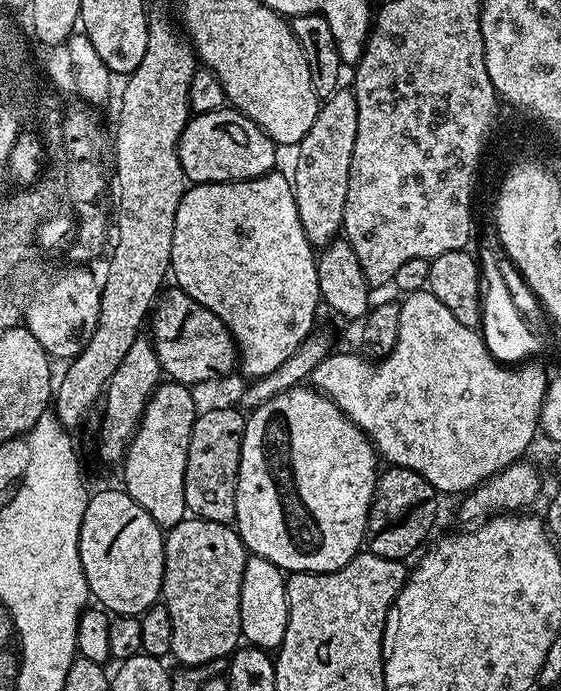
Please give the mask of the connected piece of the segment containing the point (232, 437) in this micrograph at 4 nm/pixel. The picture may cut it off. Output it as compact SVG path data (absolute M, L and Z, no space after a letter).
M239 407L212 408L209 412L201 411L194 422L194 430L190 434L190 450L186 454L186 478L184 479L184 506L195 519L209 520L219 524L231 525L236 519L236 487L238 486L238 474L240 473L240 451L242 450L242 438L244 437L244 422L246 416Z

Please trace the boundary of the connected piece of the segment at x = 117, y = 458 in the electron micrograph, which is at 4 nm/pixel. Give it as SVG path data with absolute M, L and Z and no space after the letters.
M148 338L136 340L134 346L130 346L126 358L122 358L122 366L114 370L102 397L104 417L100 420L100 441L96 444L96 452L106 463L119 465L123 461L128 444L138 430L142 414L160 383L162 369L155 343Z

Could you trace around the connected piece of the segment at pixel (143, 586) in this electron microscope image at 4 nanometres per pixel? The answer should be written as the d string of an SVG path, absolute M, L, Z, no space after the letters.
M123 490L117 492L100 492L89 495L88 505L86 506L86 514L82 518L82 530L80 531L80 557L82 558L82 570L86 574L86 582L91 599L97 605L104 608L105 611L113 615L122 616L139 616L146 609L153 606L161 599L162 589L164 586L164 541L165 533L156 525L154 518L150 518L150 514L146 514L146 510L142 510L142 506L138 506L138 502L134 502L134 498L130 498L128 493Z

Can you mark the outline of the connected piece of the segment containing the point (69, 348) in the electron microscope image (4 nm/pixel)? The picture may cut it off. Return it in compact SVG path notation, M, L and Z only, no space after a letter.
M75 266L69 272L61 271L51 291L29 300L23 309L23 323L52 358L71 362L90 342L98 326L101 281L91 267Z

